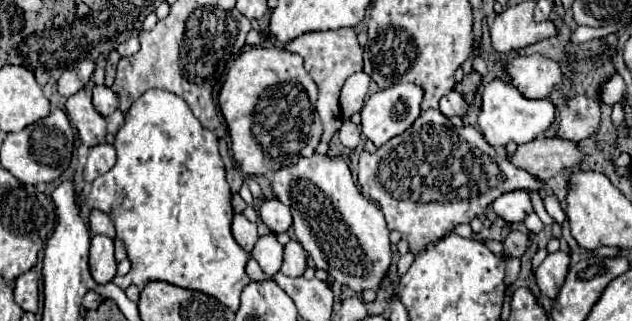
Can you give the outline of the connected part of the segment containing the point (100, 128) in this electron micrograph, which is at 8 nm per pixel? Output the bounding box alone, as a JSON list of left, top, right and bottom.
[65,90,107,148]

